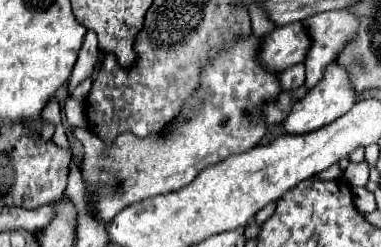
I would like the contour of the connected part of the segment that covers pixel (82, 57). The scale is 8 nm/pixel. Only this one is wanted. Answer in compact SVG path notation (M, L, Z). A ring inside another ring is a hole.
M87 32L85 34L85 42L83 42L83 46L79 50L79 58L77 58L75 66L73 66L73 72L71 72L71 78L69 78L69 86L75 88L85 78L91 78L97 62L99 62L97 36L95 36L95 32Z

